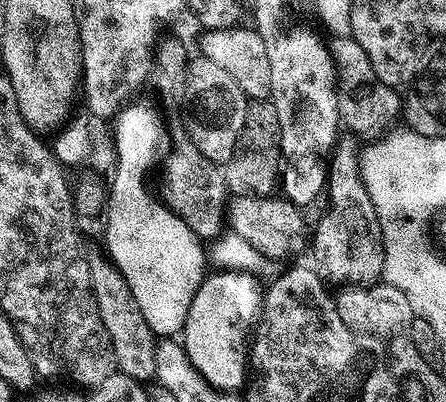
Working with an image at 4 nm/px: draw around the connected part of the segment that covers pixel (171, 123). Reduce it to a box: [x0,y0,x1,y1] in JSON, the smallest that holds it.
[148,37,228,239]

